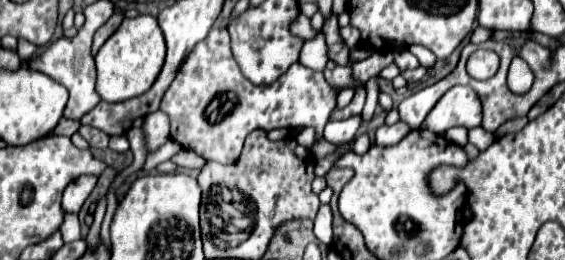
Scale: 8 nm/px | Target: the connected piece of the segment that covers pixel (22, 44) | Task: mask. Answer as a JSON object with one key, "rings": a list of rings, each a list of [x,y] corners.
{"rings":[[[19,40],[17,54],[19,54],[21,62],[29,62],[29,60],[35,56],[35,52],[37,52],[37,48],[35,48],[31,42],[27,42],[27,40]]]}

